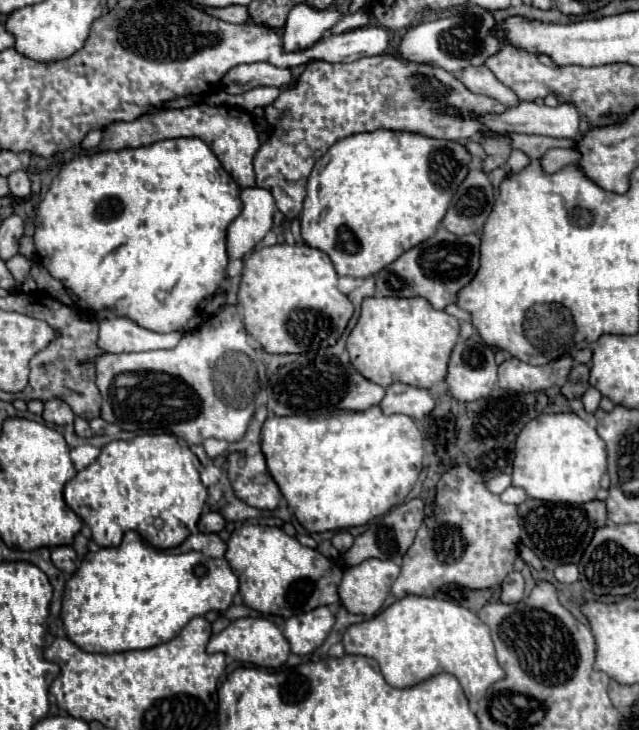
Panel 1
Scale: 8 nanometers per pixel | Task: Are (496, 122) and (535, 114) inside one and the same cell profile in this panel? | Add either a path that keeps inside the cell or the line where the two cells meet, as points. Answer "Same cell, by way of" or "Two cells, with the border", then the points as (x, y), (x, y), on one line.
Same cell, by way of (515, 117)

